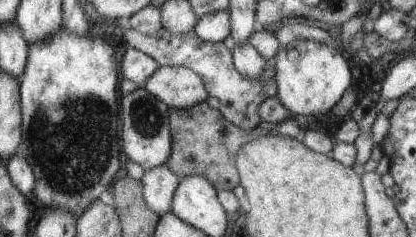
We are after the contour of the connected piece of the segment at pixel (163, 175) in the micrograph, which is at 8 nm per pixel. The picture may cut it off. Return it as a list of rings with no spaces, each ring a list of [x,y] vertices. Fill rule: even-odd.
[[[166,166],[145,169],[140,178],[146,206],[157,216],[171,210],[172,195],[179,178]]]

